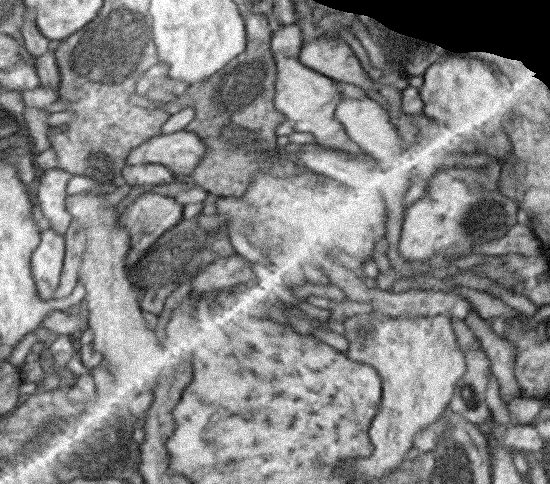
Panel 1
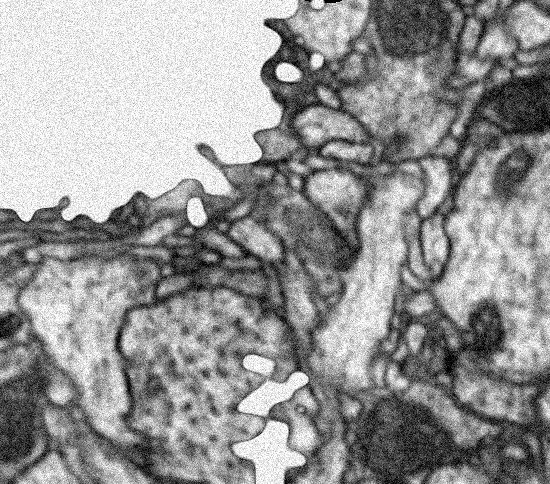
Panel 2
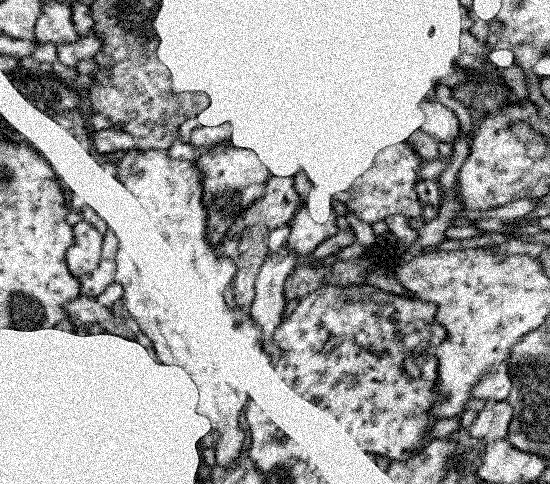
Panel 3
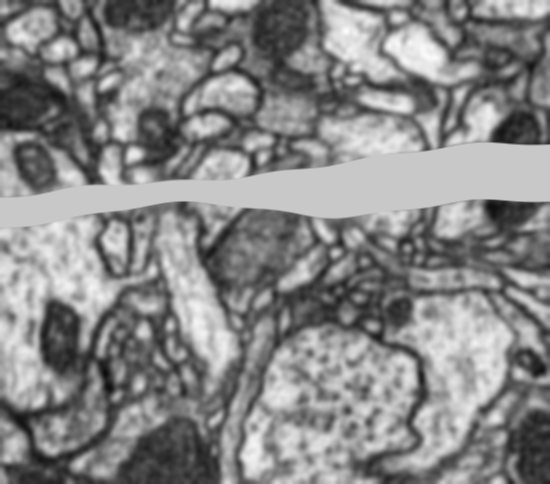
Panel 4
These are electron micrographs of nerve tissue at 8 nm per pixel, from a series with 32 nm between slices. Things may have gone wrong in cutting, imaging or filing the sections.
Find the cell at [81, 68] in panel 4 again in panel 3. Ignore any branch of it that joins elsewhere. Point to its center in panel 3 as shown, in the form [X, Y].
[70, 54]

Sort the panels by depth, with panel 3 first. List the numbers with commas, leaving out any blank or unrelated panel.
3, 2, 1, 4

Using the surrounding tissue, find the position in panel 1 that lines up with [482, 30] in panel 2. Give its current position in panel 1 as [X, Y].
[36, 63]

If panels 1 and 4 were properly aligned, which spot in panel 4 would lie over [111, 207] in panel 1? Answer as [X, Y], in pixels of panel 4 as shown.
[173, 173]

